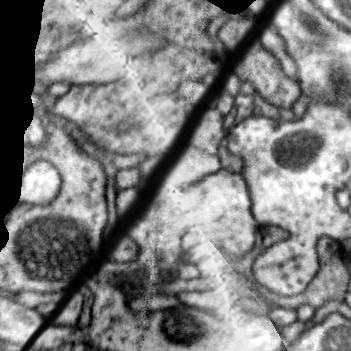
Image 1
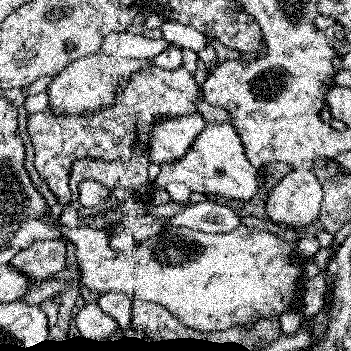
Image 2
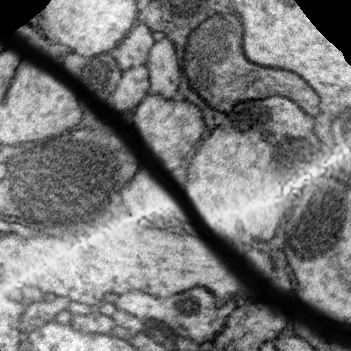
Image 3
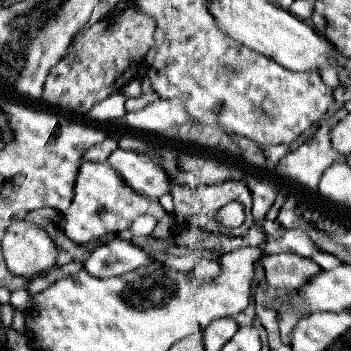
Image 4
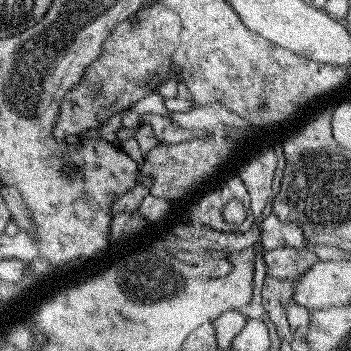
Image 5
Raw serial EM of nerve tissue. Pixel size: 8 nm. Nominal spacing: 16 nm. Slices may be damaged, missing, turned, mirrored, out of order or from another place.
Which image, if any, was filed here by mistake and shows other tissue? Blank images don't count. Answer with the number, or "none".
3

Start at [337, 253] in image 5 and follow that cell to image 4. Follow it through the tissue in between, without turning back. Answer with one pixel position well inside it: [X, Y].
[327, 262]

